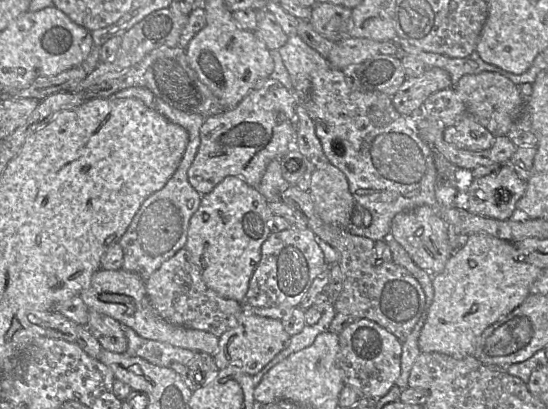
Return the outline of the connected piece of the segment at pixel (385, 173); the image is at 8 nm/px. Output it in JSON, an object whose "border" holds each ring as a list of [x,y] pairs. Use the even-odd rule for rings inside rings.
{"border":[[[298,34],[288,36],[286,44],[278,51],[290,76],[296,105],[299,103],[304,106],[314,121],[316,135],[325,156],[346,176],[349,190],[356,204],[367,209],[372,215],[372,222],[369,226],[350,225],[347,231],[352,235],[370,238],[374,242],[384,240],[391,250],[391,261],[407,269],[420,283],[425,293],[425,310],[427,311],[434,299],[433,275],[418,267],[406,250],[390,235],[390,232],[391,222],[396,214],[421,205],[435,207],[437,204],[435,197],[437,173],[430,145],[411,124],[411,118],[400,114],[395,109],[392,97],[379,92],[353,91],[346,81],[346,74],[343,70],[334,68],[326,58],[307,45]]]}

